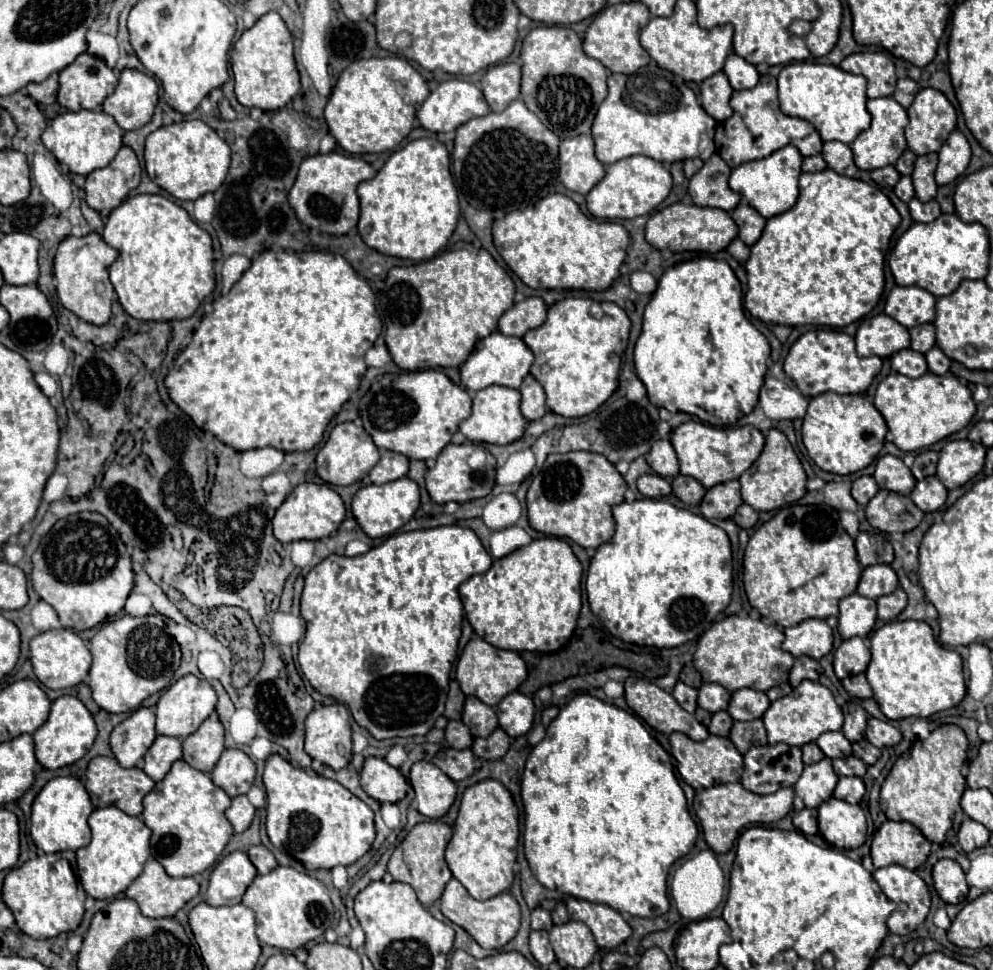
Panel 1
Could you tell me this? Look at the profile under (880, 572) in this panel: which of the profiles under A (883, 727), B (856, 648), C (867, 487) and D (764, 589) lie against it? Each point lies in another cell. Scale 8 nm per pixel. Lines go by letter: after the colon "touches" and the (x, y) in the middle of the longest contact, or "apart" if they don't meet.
A: apart
B: apart
C: apart
D: touches (859, 579)

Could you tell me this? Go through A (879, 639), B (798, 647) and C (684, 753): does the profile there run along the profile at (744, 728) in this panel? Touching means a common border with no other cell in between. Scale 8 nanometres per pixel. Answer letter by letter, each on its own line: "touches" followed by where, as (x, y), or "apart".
A: apart
B: apart
C: touches (735, 746)

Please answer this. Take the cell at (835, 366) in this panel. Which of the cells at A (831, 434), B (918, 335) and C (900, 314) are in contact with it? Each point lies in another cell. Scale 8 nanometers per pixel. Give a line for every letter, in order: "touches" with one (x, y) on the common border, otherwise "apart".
A: touches (837, 393)
B: apart
C: apart

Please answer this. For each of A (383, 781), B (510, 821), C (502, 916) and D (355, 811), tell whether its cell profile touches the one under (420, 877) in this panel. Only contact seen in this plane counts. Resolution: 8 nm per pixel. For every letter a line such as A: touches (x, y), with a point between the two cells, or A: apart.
A: apart
B: touches (444, 854)
C: touches (443, 889)
D: apart

